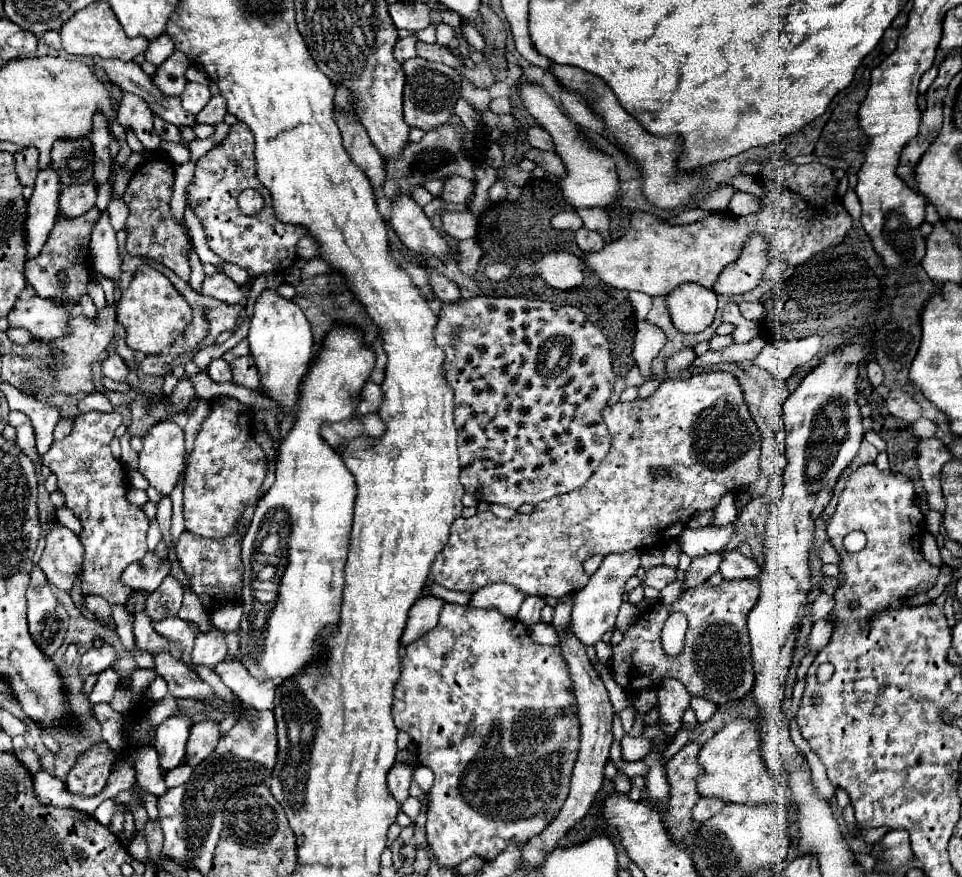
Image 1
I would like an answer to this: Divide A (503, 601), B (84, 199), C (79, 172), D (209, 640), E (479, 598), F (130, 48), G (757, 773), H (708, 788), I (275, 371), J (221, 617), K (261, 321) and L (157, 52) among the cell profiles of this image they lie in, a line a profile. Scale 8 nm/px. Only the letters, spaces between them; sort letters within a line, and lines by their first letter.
A E
B
C
D
F
G H
I K
J
L

